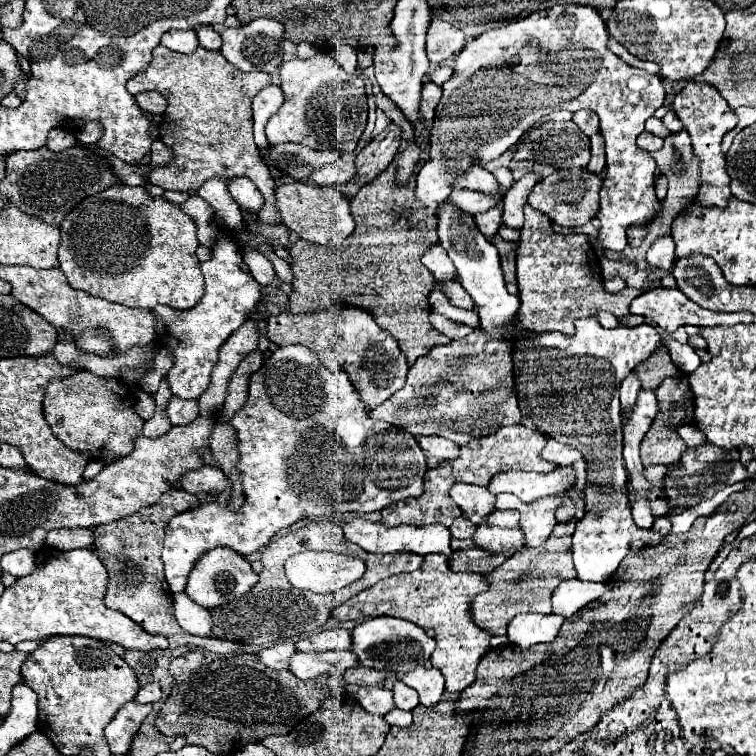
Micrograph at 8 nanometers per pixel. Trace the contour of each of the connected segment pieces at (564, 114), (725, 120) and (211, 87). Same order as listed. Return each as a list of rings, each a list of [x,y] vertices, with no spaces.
[[[567,110],[554,111],[551,114],[543,117],[540,123],[536,123],[534,127],[531,127],[526,133],[530,132],[532,129],[539,127],[542,123],[553,120],[553,121],[569,121],[572,119],[572,113]]]
[[[688,81],[688,85],[680,93],[676,93],[672,109],[678,115],[678,119],[684,123],[684,129],[688,131],[688,135],[692,139],[694,153],[702,161],[702,165],[700,165],[702,185],[698,191],[698,203],[724,207],[732,193],[728,189],[730,177],[726,173],[726,161],[724,161],[724,155],[720,151],[720,141],[722,141],[726,131],[736,127],[736,123],[738,123],[736,113],[728,107],[726,99],[720,95],[720,91],[714,85],[698,83],[698,81]]]
[[[158,45],[152,53],[152,63],[148,65],[146,71],[136,73],[130,81],[128,81],[128,91],[132,95],[142,93],[142,91],[160,91],[166,101],[168,107],[164,111],[164,119],[160,123],[160,139],[172,147],[174,151],[174,161],[168,163],[166,167],[156,167],[148,173],[148,179],[152,185],[160,185],[162,189],[170,189],[170,191],[196,191],[202,187],[204,181],[222,175],[222,177],[248,177],[254,181],[254,185],[260,189],[260,193],[264,195],[264,211],[258,213],[258,221],[264,225],[276,225],[282,223],[280,211],[276,207],[276,183],[270,177],[268,167],[264,165],[264,161],[258,157],[258,147],[254,143],[252,137],[252,109],[250,103],[256,97],[258,91],[262,91],[264,87],[268,87],[272,83],[272,77],[260,71],[252,71],[252,73],[240,73],[240,69],[236,69],[232,63],[224,61],[224,57],[220,57],[220,53],[212,53],[204,47],[198,47],[196,53],[184,57],[182,53],[172,53],[170,49],[166,49],[164,45]]]

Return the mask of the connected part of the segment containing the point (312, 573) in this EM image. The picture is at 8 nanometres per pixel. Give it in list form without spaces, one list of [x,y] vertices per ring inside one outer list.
[[[298,553],[286,561],[288,581],[314,593],[334,593],[360,579],[364,571],[364,559],[338,553]]]

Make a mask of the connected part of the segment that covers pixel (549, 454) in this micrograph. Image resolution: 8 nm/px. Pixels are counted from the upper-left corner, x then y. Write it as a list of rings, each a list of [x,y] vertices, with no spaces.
[[[548,439],[548,445],[544,447],[542,457],[552,463],[558,463],[558,465],[572,465],[576,459],[582,457],[582,453],[578,449],[572,449],[568,445],[558,443],[556,439]]]

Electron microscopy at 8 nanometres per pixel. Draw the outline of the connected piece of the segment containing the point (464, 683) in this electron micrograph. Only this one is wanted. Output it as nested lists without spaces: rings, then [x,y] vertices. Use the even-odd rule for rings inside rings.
[[[426,555],[424,565],[412,573],[388,577],[374,587],[354,595],[346,603],[334,609],[334,617],[342,623],[358,623],[368,617],[390,615],[412,621],[422,629],[434,629],[436,635],[436,649],[431,655],[431,664],[440,669],[446,679],[446,691],[460,693],[470,687],[476,679],[476,667],[480,659],[492,649],[490,639],[492,633],[486,633],[472,621],[470,613],[470,599],[484,593],[488,589],[486,577],[478,573],[454,573],[448,567],[448,559],[440,555]]]

